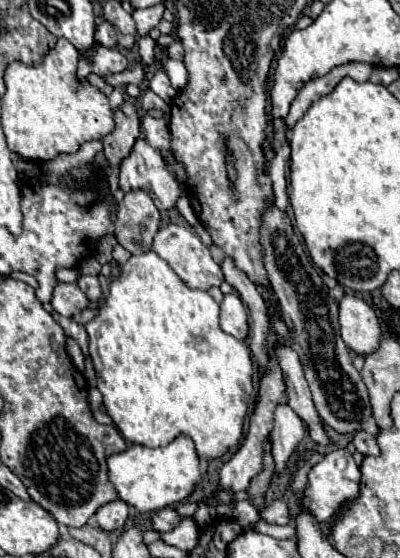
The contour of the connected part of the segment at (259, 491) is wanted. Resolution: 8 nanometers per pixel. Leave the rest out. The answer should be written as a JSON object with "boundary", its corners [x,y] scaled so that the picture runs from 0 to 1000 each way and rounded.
{"boundary":[[[670,785],[670,789],[660,792],[660,839],[655,839],[655,846],[650,846],[645,853],[635,853],[635,857],[625,860],[625,871],[615,875],[620,900],[625,900],[635,910],[645,910],[645,914],[655,914],[655,907],[660,907],[660,889],[665,889],[675,867],[680,867],[680,857],[685,857],[685,835],[690,835],[690,832],[685,832],[685,821],[680,821],[675,799],[680,799],[680,789]]]}

